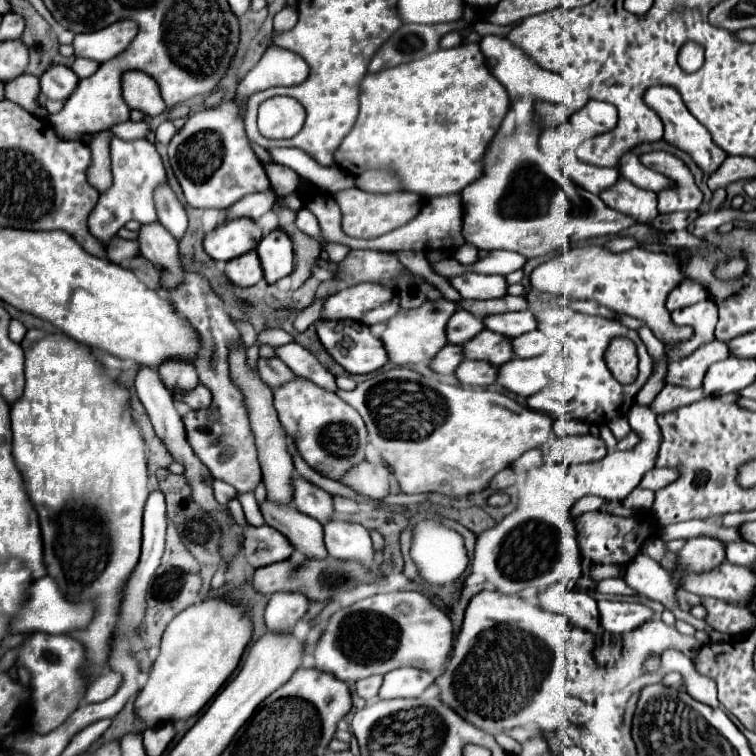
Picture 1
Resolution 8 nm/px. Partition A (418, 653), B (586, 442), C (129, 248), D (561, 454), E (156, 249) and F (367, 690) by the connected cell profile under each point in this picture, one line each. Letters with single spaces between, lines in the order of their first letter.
A
B D
C
E
F

